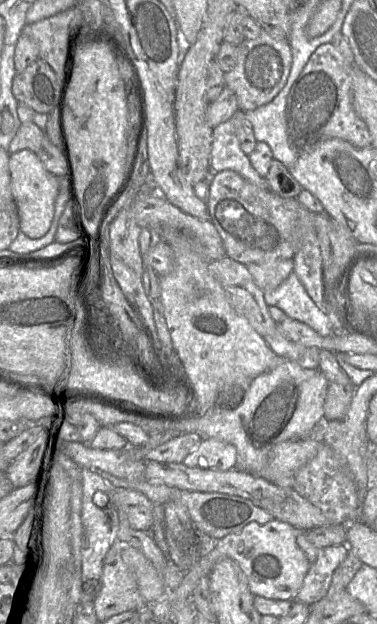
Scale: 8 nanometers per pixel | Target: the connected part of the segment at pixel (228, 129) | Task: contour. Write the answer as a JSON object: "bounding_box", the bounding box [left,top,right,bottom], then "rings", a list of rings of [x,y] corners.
{"bounding_box":[210,120,269,189],"rings":[[[230,120],[213,129],[210,165],[213,172],[232,170],[248,182],[262,189],[269,189],[265,178],[258,175],[249,157],[241,150],[234,125]]]}

